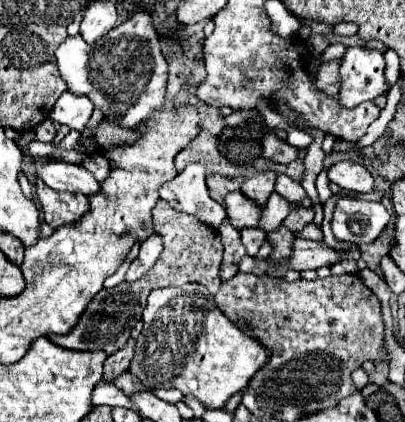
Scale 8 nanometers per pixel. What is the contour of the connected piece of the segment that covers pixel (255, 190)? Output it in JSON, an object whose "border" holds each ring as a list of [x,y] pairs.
{"border":[[[263,170],[263,172],[255,172],[251,178],[247,178],[241,186],[243,194],[247,194],[251,200],[265,204],[269,194],[273,192],[273,184],[275,184],[275,172],[273,170]]]}

